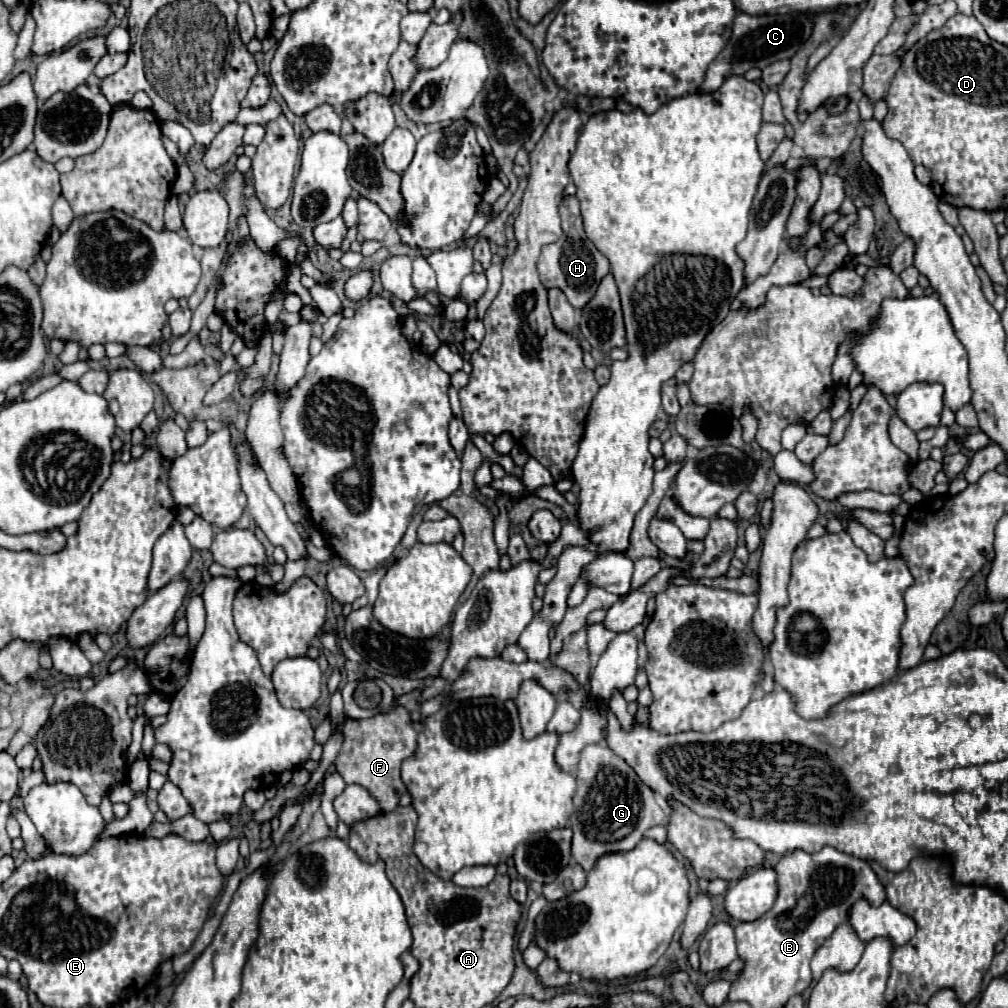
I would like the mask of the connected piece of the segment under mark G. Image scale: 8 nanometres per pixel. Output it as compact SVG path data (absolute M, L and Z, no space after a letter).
M601 744L587 746L581 752L575 776L577 792L573 796L575 812L571 816L571 854L575 862L583 866L585 872L589 872L597 858L601 858L603 854L627 852L639 844L645 830L659 824L667 824L667 814L655 800L653 790L611 748Z

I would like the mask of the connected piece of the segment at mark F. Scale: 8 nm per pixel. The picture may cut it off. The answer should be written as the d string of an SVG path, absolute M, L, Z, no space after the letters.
M395 708L369 720L349 720L345 722L343 732L345 742L335 760L337 772L345 784L359 784L367 788L379 800L383 812L393 810L399 804L401 794L407 792L401 780L401 764L417 752L417 732L409 722L409 712L405 708Z

